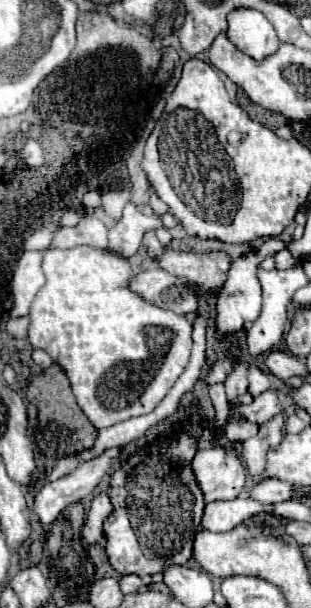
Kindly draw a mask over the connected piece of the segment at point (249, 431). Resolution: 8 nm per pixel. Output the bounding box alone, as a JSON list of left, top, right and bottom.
[227,421,257,443]

